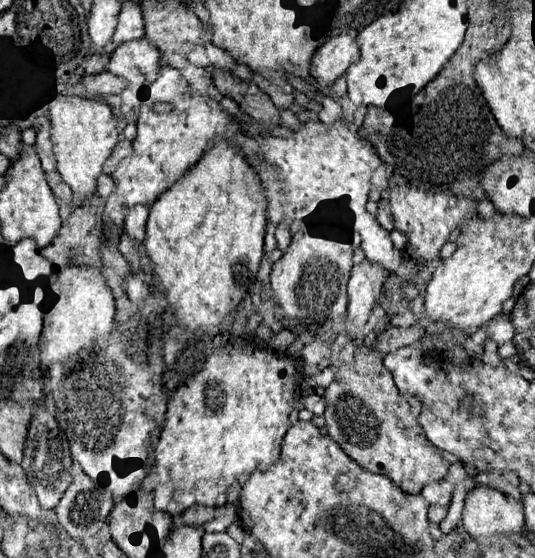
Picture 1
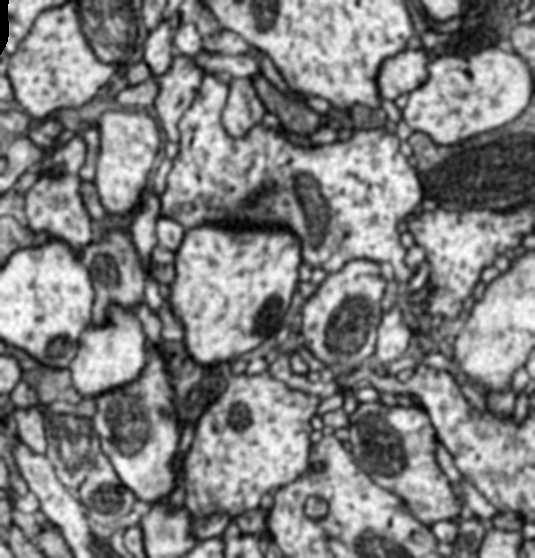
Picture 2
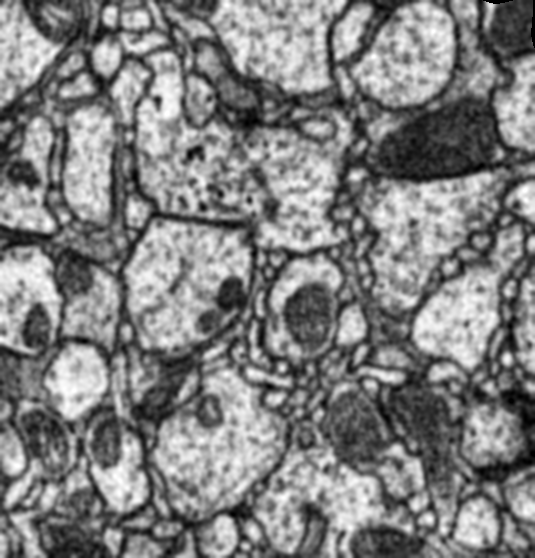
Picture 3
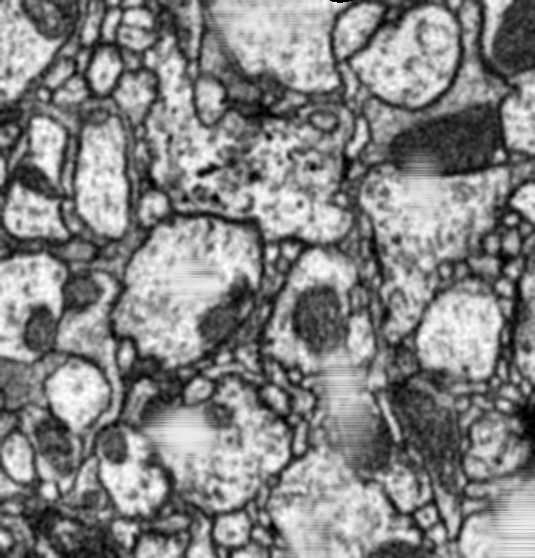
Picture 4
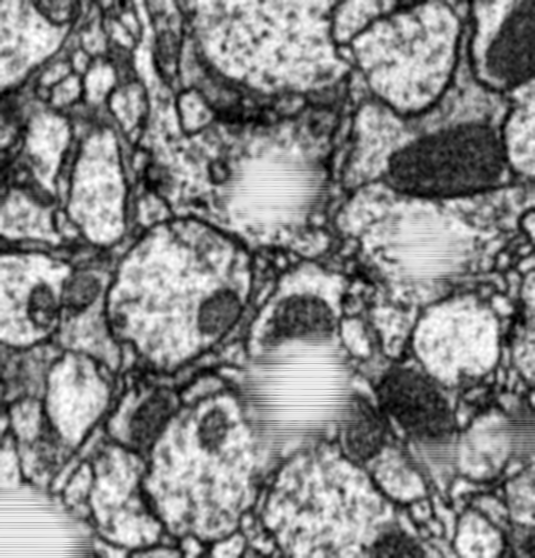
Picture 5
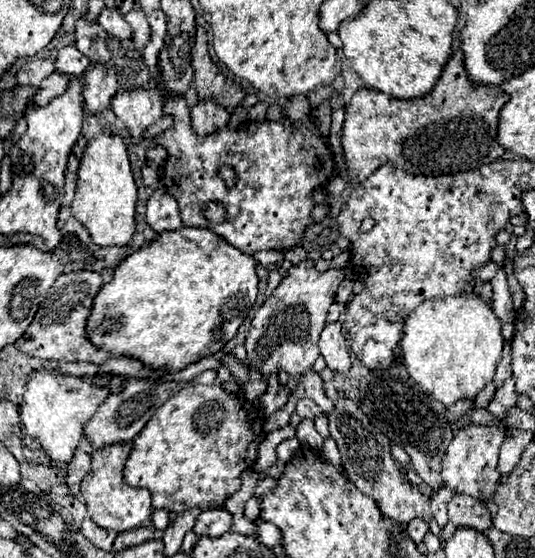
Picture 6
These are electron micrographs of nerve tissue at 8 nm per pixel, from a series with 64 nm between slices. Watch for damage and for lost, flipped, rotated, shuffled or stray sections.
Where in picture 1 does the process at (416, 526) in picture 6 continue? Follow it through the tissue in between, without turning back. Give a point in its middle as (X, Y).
(437, 493)

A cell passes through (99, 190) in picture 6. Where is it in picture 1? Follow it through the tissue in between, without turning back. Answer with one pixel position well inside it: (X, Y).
(84, 130)

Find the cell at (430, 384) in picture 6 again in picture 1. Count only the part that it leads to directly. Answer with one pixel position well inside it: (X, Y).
(468, 291)

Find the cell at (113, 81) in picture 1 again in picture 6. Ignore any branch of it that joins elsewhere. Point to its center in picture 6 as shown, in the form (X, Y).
(51, 88)

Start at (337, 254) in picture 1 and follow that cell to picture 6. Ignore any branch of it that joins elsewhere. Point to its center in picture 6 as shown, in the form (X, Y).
(286, 330)

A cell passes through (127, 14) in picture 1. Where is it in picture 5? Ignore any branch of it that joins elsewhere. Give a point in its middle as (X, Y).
(129, 19)

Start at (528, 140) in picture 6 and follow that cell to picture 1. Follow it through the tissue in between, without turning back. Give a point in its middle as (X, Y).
(528, 85)

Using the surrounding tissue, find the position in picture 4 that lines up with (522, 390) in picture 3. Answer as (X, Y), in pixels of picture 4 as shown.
(527, 395)

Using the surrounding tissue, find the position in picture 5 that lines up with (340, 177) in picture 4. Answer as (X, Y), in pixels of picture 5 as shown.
(325, 196)

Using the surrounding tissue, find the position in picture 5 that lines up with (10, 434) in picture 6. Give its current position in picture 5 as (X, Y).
(21, 437)

